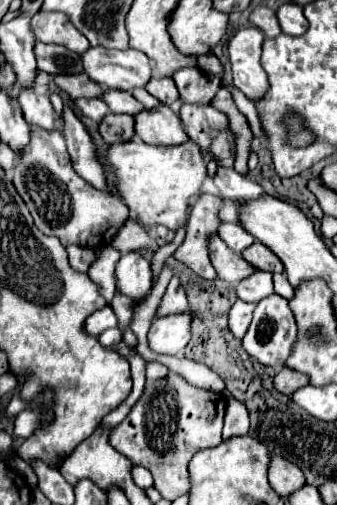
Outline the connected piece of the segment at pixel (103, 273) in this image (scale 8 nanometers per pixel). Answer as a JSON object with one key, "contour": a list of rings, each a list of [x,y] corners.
{"contour":[[[105,248],[103,252],[97,252],[97,260],[89,268],[89,278],[99,286],[99,294],[105,298],[107,304],[111,304],[115,294],[115,264],[121,258],[121,252],[115,248]]]}

